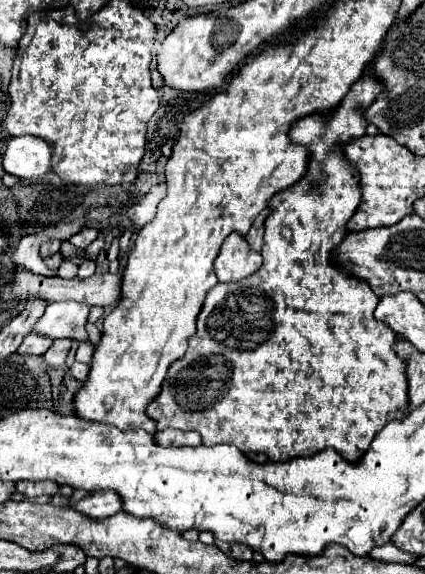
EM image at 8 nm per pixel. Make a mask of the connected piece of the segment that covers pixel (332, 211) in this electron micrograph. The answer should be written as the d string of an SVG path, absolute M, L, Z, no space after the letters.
M361 77L353 87L351 93L345 97L345 101L335 109L335 113L327 119L321 119L321 115L309 115L305 119L299 119L291 131L289 137L293 143L297 145L305 145L311 151L311 161L309 161L309 169L307 175L293 187L277 193L271 201L271 215L265 221L265 245L263 245L263 267L249 275L245 281L237 281L237 283L217 283L205 297L205 305L197 317L197 333L189 339L189 349L187 353L175 361L161 385L161 393L159 397L147 405L147 415L151 419L155 419L157 429L181 429L181 431L197 431L203 437L203 445L217 445L217 443L231 443L237 445L243 453L245 451L257 451L257 453L265 453L271 461L289 461L293 457L311 457L319 451L323 451L325 447L333 447L337 449L337 453L341 457L345 457L351 463L357 463L359 457L363 457L363 453L369 449L373 437L383 429L385 423L393 421L393 419L403 419L407 417L409 409L407 409L407 377L405 377L405 363L393 353L391 345L395 343L395 333L381 321L377 321L373 317L373 311L377 307L377 295L369 289L367 283L357 281L349 275L345 275L343 271L339 271L333 261L331 261L331 251L343 241L343 237L347 235L347 221L353 217L359 201L361 201L361 187L359 187L359 175L357 169L343 157L343 149L339 145L339 141L351 141L359 135L365 133L367 121L361 115L363 107L369 107L369 103L381 93L381 85L377 79L373 77Z

